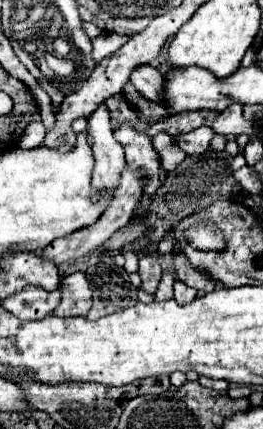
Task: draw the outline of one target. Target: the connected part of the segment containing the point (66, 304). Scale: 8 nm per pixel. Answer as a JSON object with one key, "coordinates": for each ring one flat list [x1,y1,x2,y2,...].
{"coordinates":[[73,273,63,279,63,299,53,311,57,317,85,317,91,309,91,289,85,273]]}

